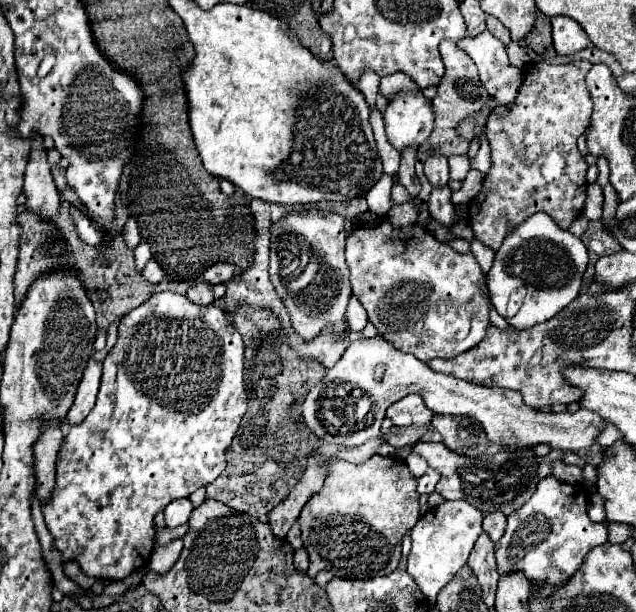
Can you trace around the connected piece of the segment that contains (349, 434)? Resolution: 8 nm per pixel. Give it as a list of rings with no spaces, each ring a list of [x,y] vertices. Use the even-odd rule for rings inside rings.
[[[385,338],[351,342],[343,358],[331,370],[327,370],[327,376],[307,394],[303,402],[303,418],[319,440],[339,446],[359,446],[367,438],[381,432],[385,410],[393,402],[413,392],[421,394],[427,402],[427,408],[435,414],[465,414],[477,418],[485,426],[487,438],[497,446],[547,444],[553,450],[579,452],[593,446],[605,426],[605,420],[599,414],[585,408],[561,414],[537,412],[523,404],[517,390],[487,388],[475,382],[459,380],[449,374],[433,372],[415,356],[395,350]],[[379,364],[387,368],[381,382],[373,378],[373,370]]]

